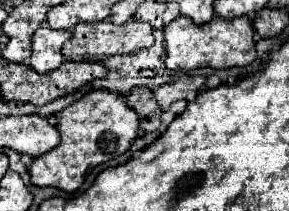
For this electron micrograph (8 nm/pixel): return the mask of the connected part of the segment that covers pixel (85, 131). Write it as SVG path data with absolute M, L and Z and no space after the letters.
M90 91L80 101L60 111L58 131L60 145L34 159L30 177L36 187L56 187L72 193L82 187L90 167L98 167L130 149L132 141L138 137L138 115L120 95L110 91Z

